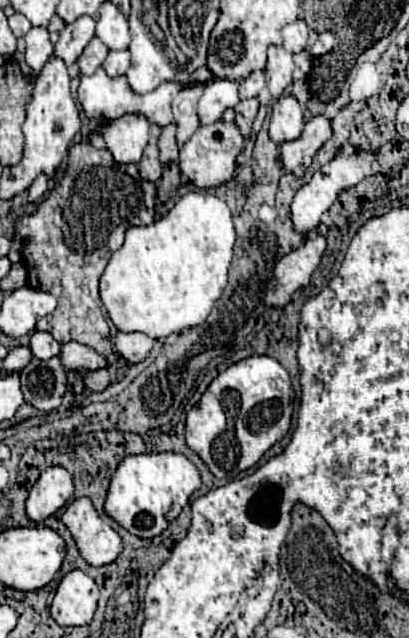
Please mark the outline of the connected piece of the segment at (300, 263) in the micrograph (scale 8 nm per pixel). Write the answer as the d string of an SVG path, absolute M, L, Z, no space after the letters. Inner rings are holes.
M314 234L314 238L308 238L304 246L286 254L274 266L274 286L266 288L264 298L266 306L284 308L300 286L308 286L314 268L322 260L324 250L326 250L324 236Z

